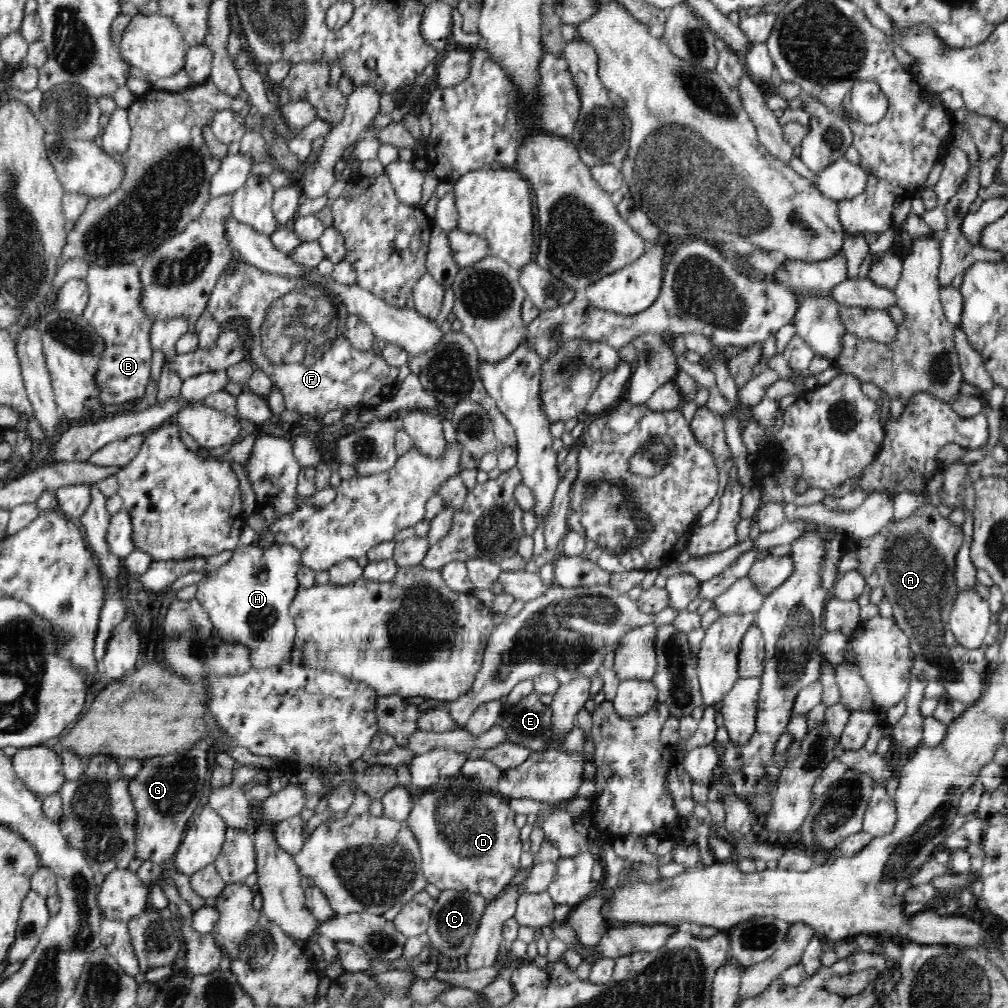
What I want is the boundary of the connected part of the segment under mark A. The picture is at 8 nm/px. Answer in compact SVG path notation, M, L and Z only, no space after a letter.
M926 503L918 507L910 516L902 520L892 520L882 528L879 534L858 540L858 548L855 553L858 558L859 566L855 569L867 582L871 589L884 589L885 598L890 603L895 612L892 613L897 625L908 637L912 651L913 667L910 675L909 690L905 696L906 706L902 718L896 721L895 725L887 726L895 747L920 746L923 739L923 720L925 716L921 713L921 702L924 696L924 688L932 680L940 680L952 701L960 701L965 706L973 705L985 691L987 687L986 678L986 656L985 650L993 640L987 638L984 644L976 650L964 648L955 639L949 627L949 616L952 606L959 594L959 589L954 579L954 562L956 554L964 542L964 532L962 525L952 525L952 522L945 516L940 507Z

